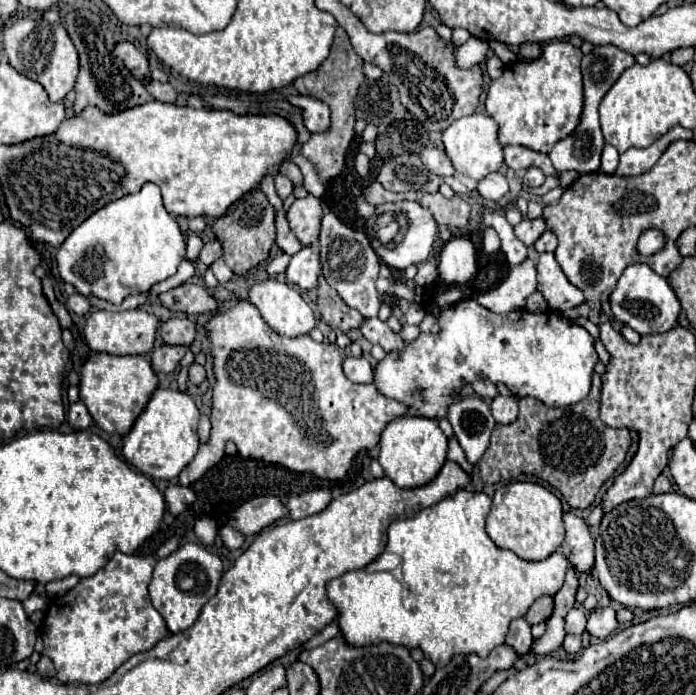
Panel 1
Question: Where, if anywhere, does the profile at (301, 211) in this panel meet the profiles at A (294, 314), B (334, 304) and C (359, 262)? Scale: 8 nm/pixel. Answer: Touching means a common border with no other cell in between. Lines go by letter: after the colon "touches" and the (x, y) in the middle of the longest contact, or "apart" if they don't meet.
A: apart
B: apart
C: touches (320, 227)

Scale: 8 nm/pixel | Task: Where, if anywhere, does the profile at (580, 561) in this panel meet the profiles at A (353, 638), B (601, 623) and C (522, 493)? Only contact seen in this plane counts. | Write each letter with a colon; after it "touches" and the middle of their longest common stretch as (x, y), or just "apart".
A: touches (565, 556)
B: apart
C: touches (564, 531)

